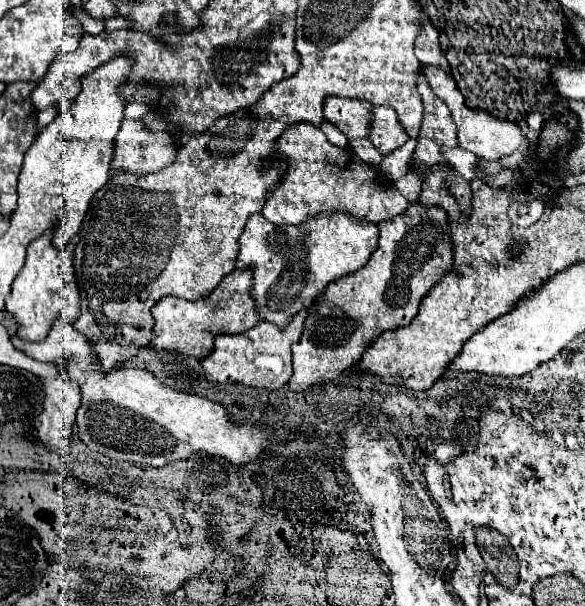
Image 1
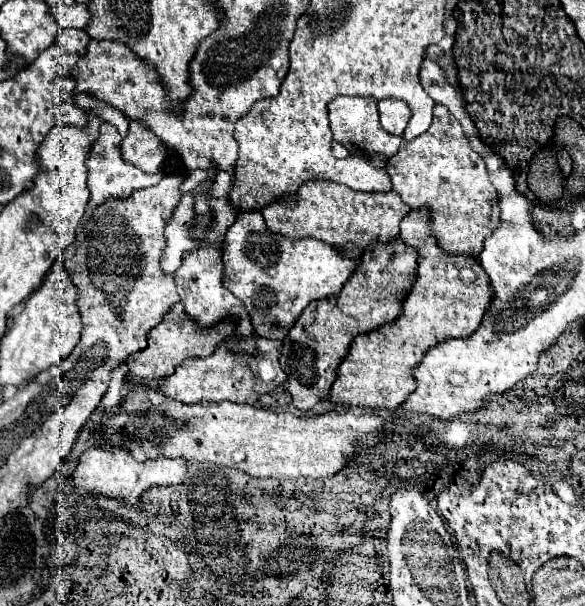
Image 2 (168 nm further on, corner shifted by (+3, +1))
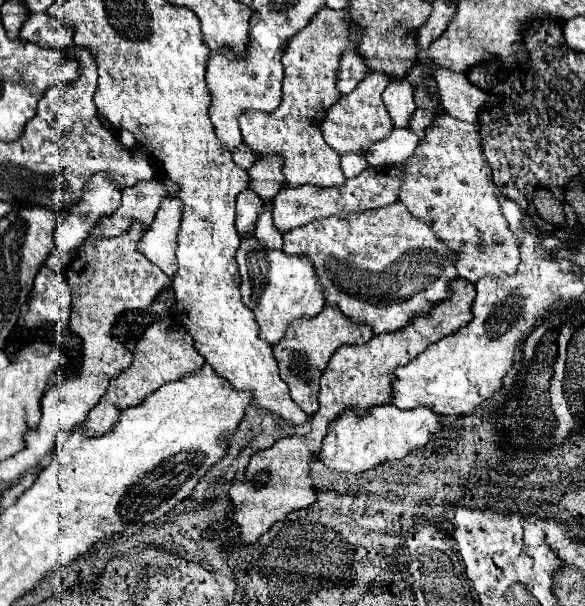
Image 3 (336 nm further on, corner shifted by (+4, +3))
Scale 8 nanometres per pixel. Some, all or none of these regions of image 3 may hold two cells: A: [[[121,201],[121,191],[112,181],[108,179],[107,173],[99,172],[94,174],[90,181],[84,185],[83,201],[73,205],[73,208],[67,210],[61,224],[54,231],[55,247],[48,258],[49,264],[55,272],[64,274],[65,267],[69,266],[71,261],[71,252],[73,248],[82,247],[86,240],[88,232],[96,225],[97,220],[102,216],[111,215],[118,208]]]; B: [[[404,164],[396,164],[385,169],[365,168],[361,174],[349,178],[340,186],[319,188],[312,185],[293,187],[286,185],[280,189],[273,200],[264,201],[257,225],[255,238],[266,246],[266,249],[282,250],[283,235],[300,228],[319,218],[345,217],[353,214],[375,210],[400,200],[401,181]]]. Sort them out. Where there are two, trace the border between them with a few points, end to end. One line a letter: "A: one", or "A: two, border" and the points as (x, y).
A: one
B: two, border (271, 201), (273, 224), (283, 234)

